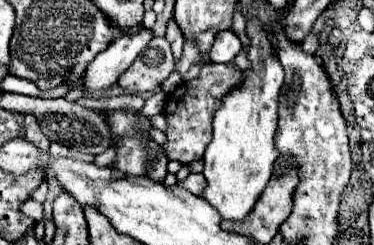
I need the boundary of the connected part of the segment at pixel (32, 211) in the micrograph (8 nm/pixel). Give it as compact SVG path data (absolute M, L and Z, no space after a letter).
M34 200L24 202L24 204L22 204L22 212L24 212L26 216L34 218L36 222L42 220L42 204L38 204L38 202L34 202Z

